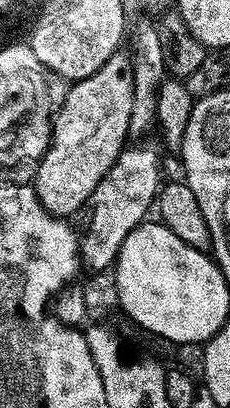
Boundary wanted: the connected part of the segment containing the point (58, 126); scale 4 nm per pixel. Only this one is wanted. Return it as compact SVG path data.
M125 52L117 54L101 71L89 79L83 79L72 87L65 98L65 107L57 110L53 123L53 142L37 170L35 189L43 208L54 218L72 219L72 214L80 215L91 200L91 192L99 188L99 180L115 168L119 156L127 148L131 135L131 116L135 104L135 84L133 83L133 63Z

